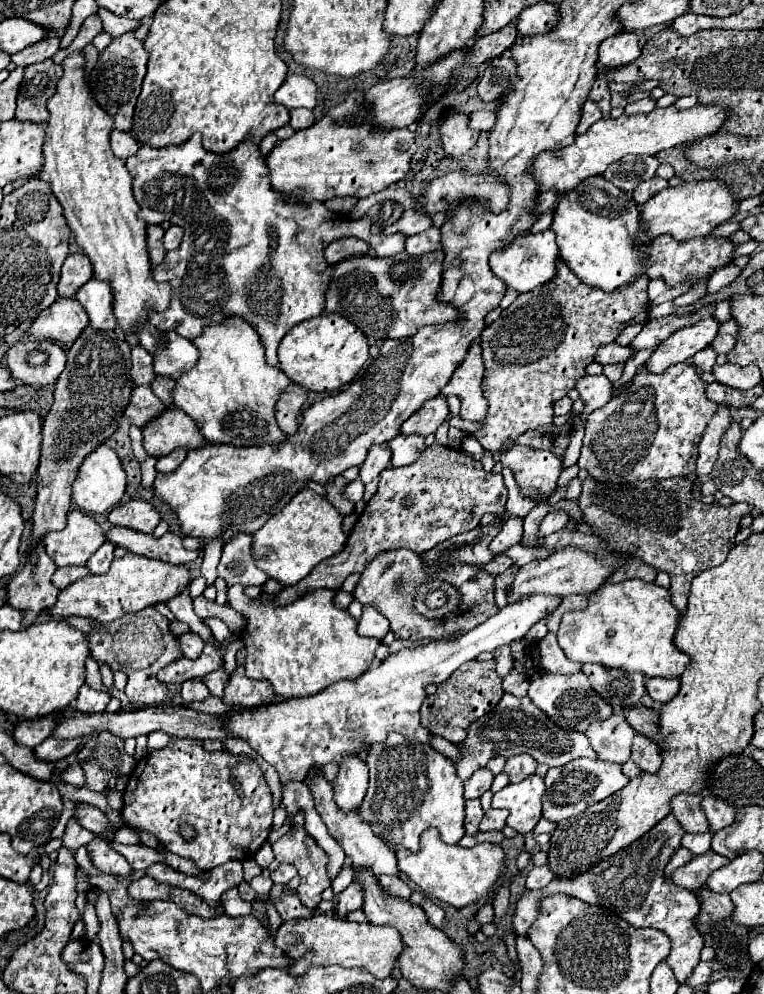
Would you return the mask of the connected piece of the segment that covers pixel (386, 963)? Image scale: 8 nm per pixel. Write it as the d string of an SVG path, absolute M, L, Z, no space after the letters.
M316 914L310 920L282 922L282 926L276 930L276 942L278 948L294 958L294 964L288 970L294 976L304 976L314 966L338 964L344 968L364 968L376 978L388 978L398 966L398 958L406 948L400 932L394 932L392 926L376 926L370 922L358 924L326 914Z

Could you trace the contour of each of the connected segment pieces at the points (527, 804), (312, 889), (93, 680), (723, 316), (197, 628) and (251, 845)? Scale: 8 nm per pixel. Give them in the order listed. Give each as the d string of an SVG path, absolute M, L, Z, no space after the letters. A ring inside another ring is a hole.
M530 774L518 784L508 784L492 798L492 808L506 808L510 812L508 826L516 832L532 832L542 818L540 800L544 792L544 778Z
M298 810L294 820L292 820L292 832L286 832L282 838L278 838L272 844L272 850L276 854L278 862L290 862L298 868L298 876L300 876L300 884L296 888L296 896L300 898L300 902L308 908L318 908L320 900L322 900L322 892L332 884L332 878L328 876L327 863L328 856L316 843L316 841L308 835L304 830L304 812Z
M92 656L86 658L86 684L94 690L102 690L102 678L100 678L100 670L98 664Z
M726 298L726 300L718 302L718 306L716 306L716 310L714 310L714 320L720 320L720 324L724 324L728 318L732 318L732 316L730 316L730 300L732 300L732 298Z
M184 590L182 594L178 594L176 598L168 600L166 602L168 608L174 612L174 616L180 620L180 622L186 622L190 626L190 630L196 634L200 634L200 637L204 642L211 642L214 640L210 628L202 622L202 618L198 618L192 610L192 598L188 596L188 590Z
M174 738L166 748L148 752L136 764L124 788L124 806L120 814L128 826L156 836L168 852L192 860L200 870L212 870L228 860L246 860L256 854L272 830L272 810L272 792L256 760L246 754L230 754L226 750L210 752L204 748L202 740ZM234 782L242 786L242 796L238 796ZM182 824L190 824L194 828L194 836L190 840L180 834Z

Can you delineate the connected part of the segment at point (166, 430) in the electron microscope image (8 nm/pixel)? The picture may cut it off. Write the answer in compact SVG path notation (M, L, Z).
M168 408L160 416L150 420L142 428L142 436L144 450L154 458L166 456L166 452L174 450L176 446L194 450L206 442L200 436L196 422L178 408Z

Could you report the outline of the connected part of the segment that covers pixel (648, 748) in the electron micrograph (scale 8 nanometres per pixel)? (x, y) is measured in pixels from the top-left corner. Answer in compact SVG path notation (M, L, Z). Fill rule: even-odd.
M642 734L634 736L634 744L632 744L632 760L650 774L656 774L658 768L662 766L662 752L658 750L658 746L644 738Z

